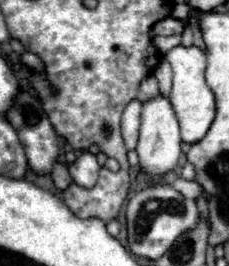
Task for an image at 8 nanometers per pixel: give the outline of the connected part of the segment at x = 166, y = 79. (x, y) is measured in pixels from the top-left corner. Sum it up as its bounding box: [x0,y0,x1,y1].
[154,60,172,96]

